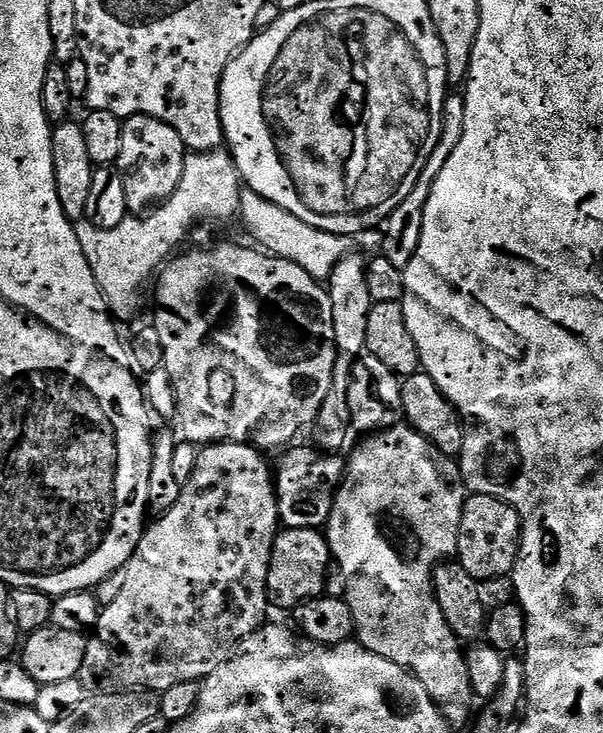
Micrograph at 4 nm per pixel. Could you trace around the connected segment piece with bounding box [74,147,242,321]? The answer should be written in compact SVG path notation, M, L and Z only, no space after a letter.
M223 147L209 152L188 152L174 194L147 214L130 214L113 228L99 228L87 218L75 221L82 254L86 254L90 270L94 270L94 282L109 313L117 321L130 319L136 312L140 287L153 279L157 269L173 255L174 248L201 222L228 220L231 216L233 219L240 210L241 191L240 171L231 152Z

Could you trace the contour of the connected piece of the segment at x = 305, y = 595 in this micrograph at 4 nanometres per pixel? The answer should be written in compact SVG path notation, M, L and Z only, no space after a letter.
M284 528L274 542L268 567L269 605L273 609L295 610L302 602L325 595L329 571L328 538L323 531L315 528Z

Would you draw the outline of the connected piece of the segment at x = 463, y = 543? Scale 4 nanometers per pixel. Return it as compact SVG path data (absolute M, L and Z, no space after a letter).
M469 495L464 502L462 522L458 526L455 559L475 580L509 575L520 559L520 516L498 498Z

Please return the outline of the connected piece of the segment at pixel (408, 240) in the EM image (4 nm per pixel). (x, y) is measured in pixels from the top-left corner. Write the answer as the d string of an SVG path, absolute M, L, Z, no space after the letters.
M449 95L443 101L444 104L444 133L440 136L440 141L436 145L431 145L430 151L427 153L426 159L423 161L420 177L416 179L414 190L410 190L410 194L406 194L406 198L402 198L402 202L393 210L385 219L382 225L384 237L380 240L379 251L386 258L390 258L393 266L398 266L401 270L408 267L408 264L414 258L414 254L418 250L418 242L422 238L422 218L424 217L424 207L428 201L428 195L432 189L434 178L438 178L438 170L442 170L442 166L446 166L446 158L450 158L450 154L454 150L454 146L458 146L458 142L462 138L462 122L464 121L464 98L463 95Z

